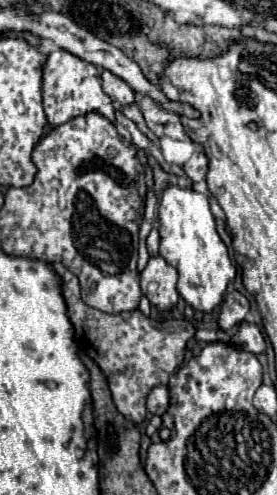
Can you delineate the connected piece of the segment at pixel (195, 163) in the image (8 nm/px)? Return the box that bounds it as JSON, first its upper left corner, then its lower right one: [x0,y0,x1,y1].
[184,149,208,181]

